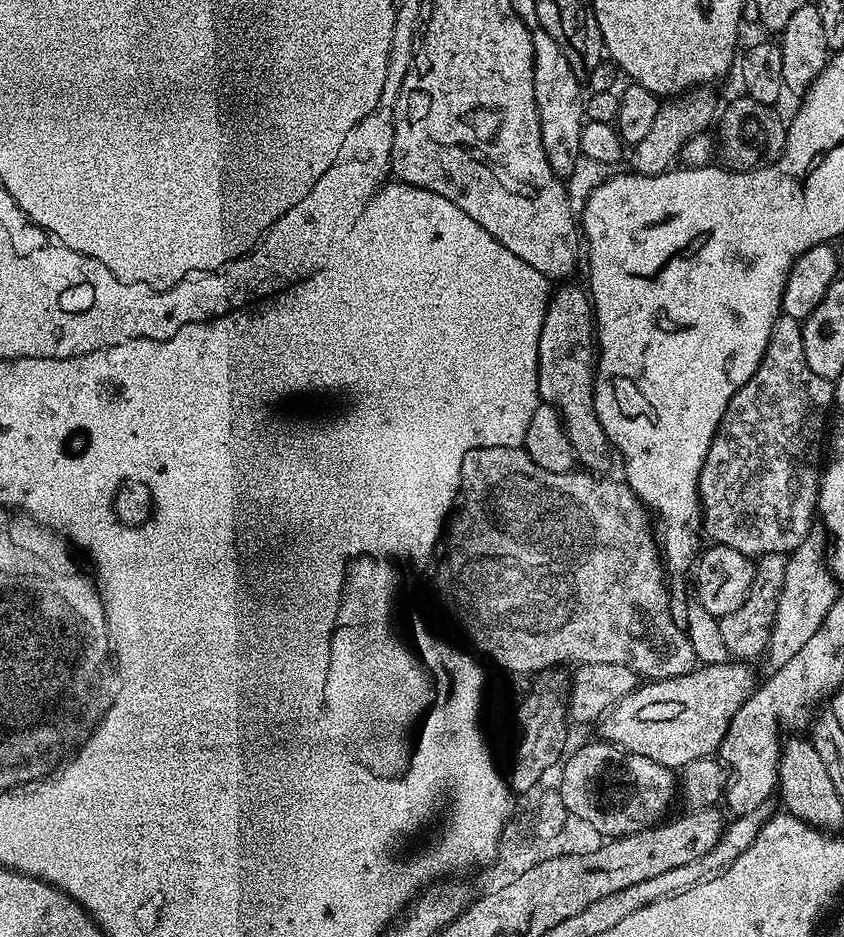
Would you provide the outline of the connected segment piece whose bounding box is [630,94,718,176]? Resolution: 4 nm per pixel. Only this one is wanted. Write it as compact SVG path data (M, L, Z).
M684 94L679 98L669 99L667 102L661 103L658 114L654 118L654 126L650 126L650 134L646 134L646 138L638 145L635 145L630 152L630 160L632 156L633 173L642 176L661 176L666 171L673 167L674 162L677 163L678 157L681 155L683 147L696 135L702 135L709 131L710 126L718 116L718 104L711 100L708 96L696 96L700 94Z

